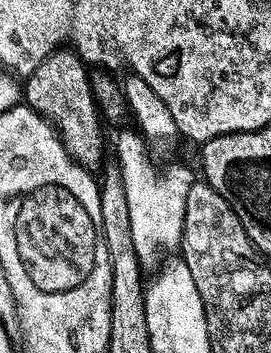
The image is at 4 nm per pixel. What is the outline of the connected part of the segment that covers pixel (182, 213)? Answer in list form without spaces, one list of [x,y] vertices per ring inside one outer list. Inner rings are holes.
[[[124,131],[116,142],[118,165],[126,184],[126,200],[130,200],[130,228],[134,248],[141,263],[151,268],[164,250],[180,250],[186,224],[186,196],[190,192],[194,175],[184,166],[176,166],[159,174],[150,155],[144,151],[145,139],[137,131]]]

